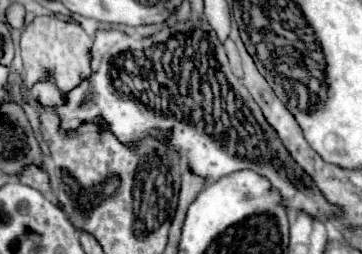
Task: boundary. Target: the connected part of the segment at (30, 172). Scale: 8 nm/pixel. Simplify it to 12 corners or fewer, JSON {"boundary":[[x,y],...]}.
{"boundary":[[30,166],[18,178],[48,194],[50,178],[44,168]]}

